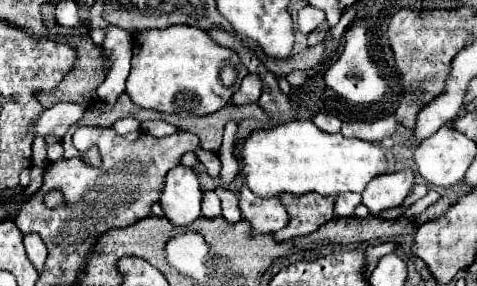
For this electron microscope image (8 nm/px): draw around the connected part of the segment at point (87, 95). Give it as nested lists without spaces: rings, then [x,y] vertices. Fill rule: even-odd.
[[[67,36],[67,42],[77,50],[77,66],[71,70],[53,94],[41,92],[37,100],[43,106],[53,106],[57,102],[77,102],[85,108],[93,106],[97,98],[97,88],[107,76],[107,64],[103,60],[103,48],[95,46],[87,36]]]

